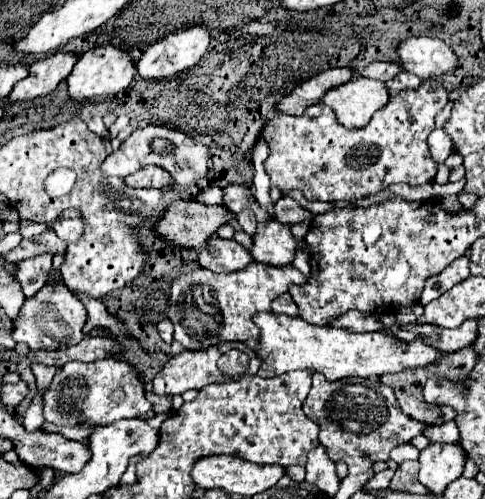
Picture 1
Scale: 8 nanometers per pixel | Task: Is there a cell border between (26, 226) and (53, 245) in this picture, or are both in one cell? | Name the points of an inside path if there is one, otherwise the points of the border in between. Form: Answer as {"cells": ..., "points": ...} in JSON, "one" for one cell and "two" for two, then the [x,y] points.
{"cells":"two","points":[[22,239],[31,240],[31,238],[35,237],[36,235],[42,234],[43,232],[47,231]]}

